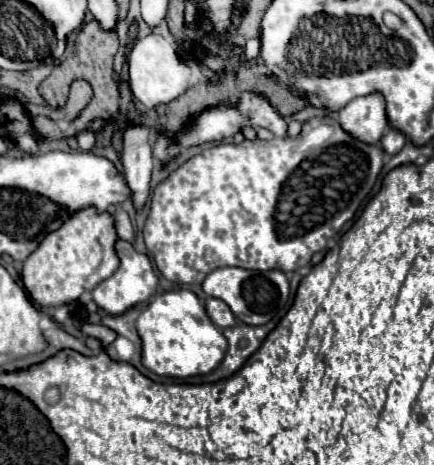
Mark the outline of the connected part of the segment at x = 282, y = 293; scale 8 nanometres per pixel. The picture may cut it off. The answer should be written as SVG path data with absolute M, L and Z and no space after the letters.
M219 267L205 277L203 291L209 297L217 297L217 299L225 301L239 321L243 321L247 325L255 325L255 323L265 325L279 313L281 307L287 305L289 279L279 269L249 271L249 269L241 269L241 267Z

